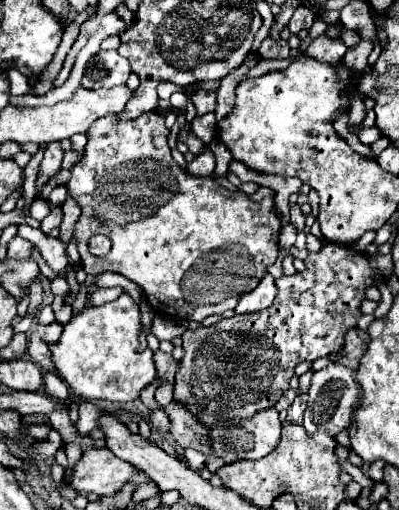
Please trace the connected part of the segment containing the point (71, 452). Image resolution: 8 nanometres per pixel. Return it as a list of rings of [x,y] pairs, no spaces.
[[[66,443],[64,451],[66,451],[66,457],[68,457],[68,469],[70,469],[70,467],[74,467],[78,463],[78,459],[82,457],[82,451],[80,451],[80,447],[76,443]]]

